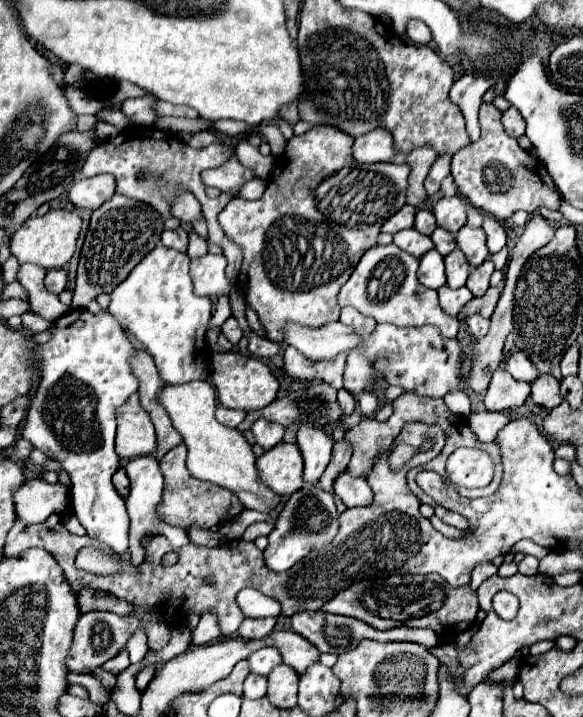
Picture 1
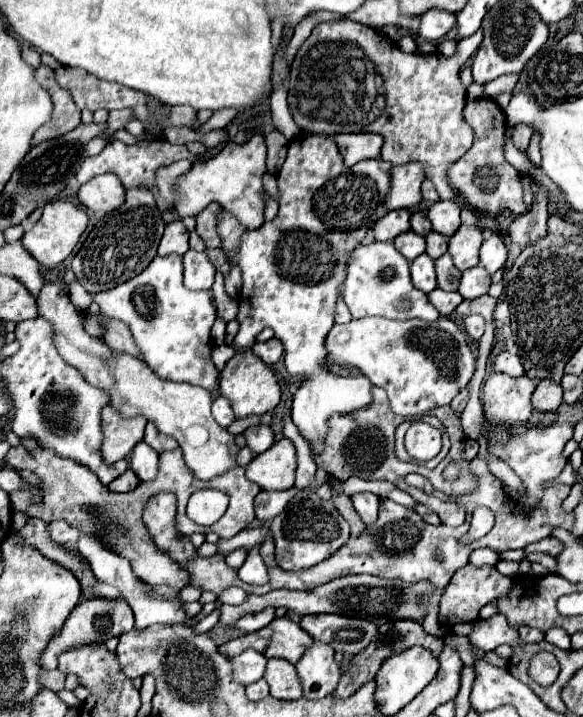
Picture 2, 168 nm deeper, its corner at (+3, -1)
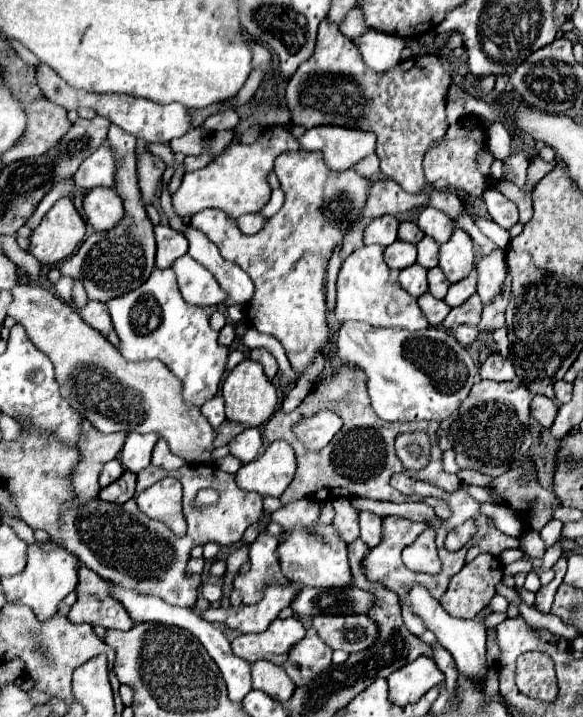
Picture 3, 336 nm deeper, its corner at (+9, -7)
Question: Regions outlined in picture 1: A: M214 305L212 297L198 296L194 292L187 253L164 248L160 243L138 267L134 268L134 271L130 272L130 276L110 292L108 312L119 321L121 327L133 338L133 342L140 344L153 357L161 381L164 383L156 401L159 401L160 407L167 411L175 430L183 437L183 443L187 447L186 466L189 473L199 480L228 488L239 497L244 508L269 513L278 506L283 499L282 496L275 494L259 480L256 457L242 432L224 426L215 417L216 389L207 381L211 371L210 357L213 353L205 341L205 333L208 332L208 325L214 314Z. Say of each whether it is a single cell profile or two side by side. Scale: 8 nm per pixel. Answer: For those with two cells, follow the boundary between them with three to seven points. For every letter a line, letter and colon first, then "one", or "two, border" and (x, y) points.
A: two, border (206, 381), (191, 380), (176, 384), (164, 384)

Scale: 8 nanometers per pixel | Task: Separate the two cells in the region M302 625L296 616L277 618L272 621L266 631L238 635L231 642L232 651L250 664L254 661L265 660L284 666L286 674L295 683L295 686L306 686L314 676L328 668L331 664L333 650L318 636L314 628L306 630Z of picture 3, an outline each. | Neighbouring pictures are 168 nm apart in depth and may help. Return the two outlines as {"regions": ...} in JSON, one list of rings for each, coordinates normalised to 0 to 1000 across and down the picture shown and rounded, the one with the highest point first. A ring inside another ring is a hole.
{"regions":[[[[508,859],[475,862],[456,880],[408,886],[396,895],[398,908],[429,926],[455,921],[485,929],[496,908],[525,886],[518,872]]],[[[539,876],[528,877],[518,893],[496,908],[494,919],[485,925],[487,934],[506,957],[525,957],[539,943],[563,932],[569,909]]]]}

